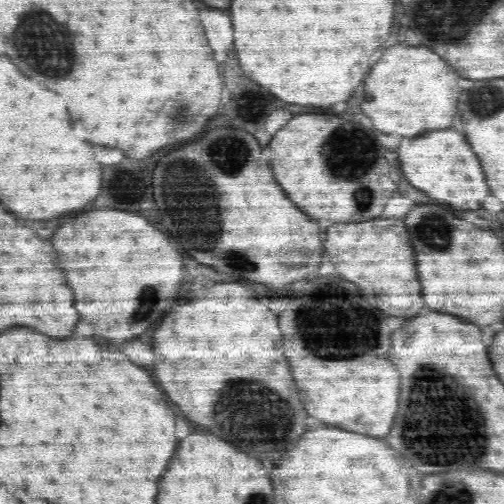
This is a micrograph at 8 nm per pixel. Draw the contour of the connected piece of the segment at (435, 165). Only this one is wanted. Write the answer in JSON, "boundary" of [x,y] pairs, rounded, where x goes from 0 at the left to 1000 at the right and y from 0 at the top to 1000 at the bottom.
{"boundary":[[[897,254],[853,262],[833,274],[802,274],[790,290],[790,313],[798,345],[813,369],[909,421],[944,421],[968,393],[968,373],[956,357],[956,337],[933,298],[933,286],[925,286],[925,274]]]}

